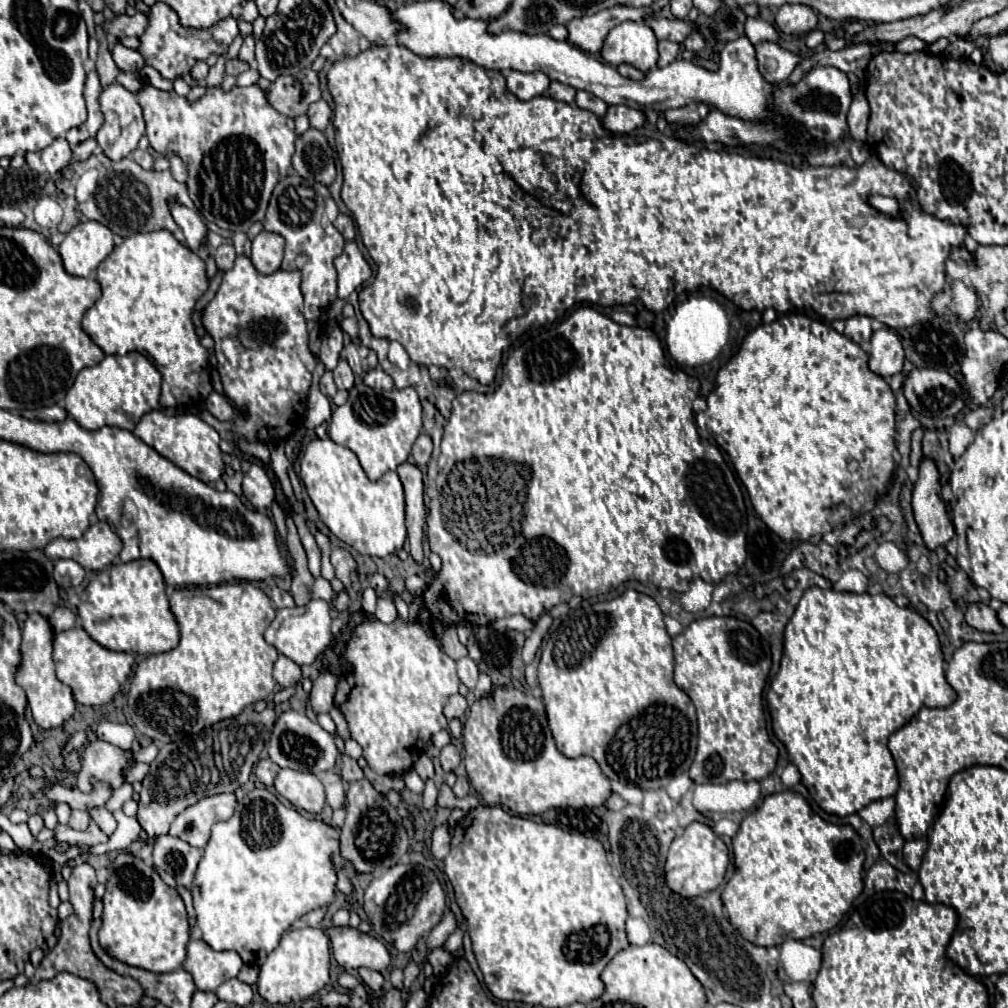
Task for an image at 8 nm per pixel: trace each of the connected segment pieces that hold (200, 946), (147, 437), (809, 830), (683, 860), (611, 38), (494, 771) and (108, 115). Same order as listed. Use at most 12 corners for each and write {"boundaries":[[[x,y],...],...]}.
{"boundaries":[[[204,940],[188,944],[184,968],[198,990],[214,992],[244,962]],[[150,410],[132,434],[206,484],[220,436],[200,416]],[[802,794],[732,840],[722,902],[756,946],[840,924],[864,848]],[[702,822],[674,838],[666,882],[694,898],[724,882],[730,856]],[[644,22],[608,32],[600,54],[610,66],[648,72],[658,62],[656,36]],[[542,700],[470,706],[464,766],[488,806],[602,806],[592,756],[566,758]],[[120,84],[100,94],[98,144],[122,160],[144,136],[136,94]]]}

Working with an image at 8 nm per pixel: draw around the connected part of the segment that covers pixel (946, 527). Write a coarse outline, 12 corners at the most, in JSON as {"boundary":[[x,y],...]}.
{"boundary":[[922,458],[912,508],[930,550],[954,536],[940,472]]}

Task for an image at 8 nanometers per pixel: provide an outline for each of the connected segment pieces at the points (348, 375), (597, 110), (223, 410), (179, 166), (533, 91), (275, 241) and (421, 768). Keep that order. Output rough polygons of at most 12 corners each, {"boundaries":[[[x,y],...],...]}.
{"boundaries":[[[340,360],[334,370],[338,388],[350,390],[354,386],[354,373],[348,362]],[[584,90],[576,92],[576,104],[598,118],[606,114],[608,104]],[[212,392],[206,400],[206,410],[218,420],[232,420],[232,406]],[[173,154],[169,159],[171,174],[179,182],[188,180],[187,166]],[[512,70],[508,90],[518,100],[532,100],[548,90],[544,72]],[[262,230],[252,240],[252,262],[262,274],[280,268],[284,238]],[[426,754],[414,762],[422,780],[434,776],[432,760]]]}

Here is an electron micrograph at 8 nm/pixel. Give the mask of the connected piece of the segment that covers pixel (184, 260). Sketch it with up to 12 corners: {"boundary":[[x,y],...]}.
{"boundary":[[168,230],[98,266],[82,328],[106,354],[152,356],[160,406],[212,392],[192,324],[204,260]]}

